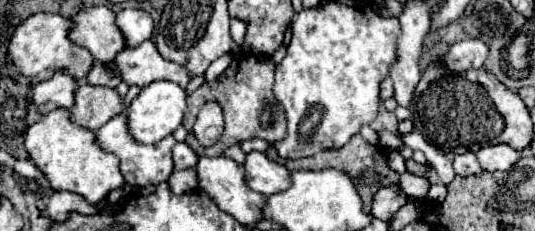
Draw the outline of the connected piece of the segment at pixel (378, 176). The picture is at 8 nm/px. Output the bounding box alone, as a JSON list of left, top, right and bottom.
[285,133,401,213]

